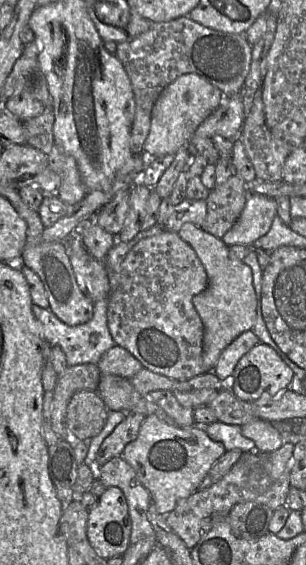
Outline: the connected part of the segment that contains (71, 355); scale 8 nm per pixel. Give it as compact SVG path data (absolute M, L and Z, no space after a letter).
M108 298L101 299L94 303L93 316L87 323L68 326L59 320L50 309L32 304L33 314L43 325L45 341L50 346L59 346L64 351L68 366L97 364L102 355L116 345L107 325L107 308Z

